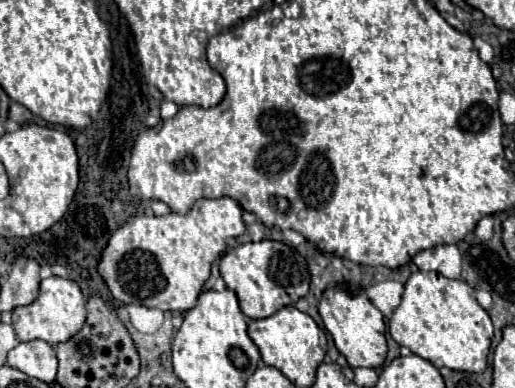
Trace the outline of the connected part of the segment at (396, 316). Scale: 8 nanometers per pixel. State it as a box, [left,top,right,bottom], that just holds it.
[388,272,494,372]

